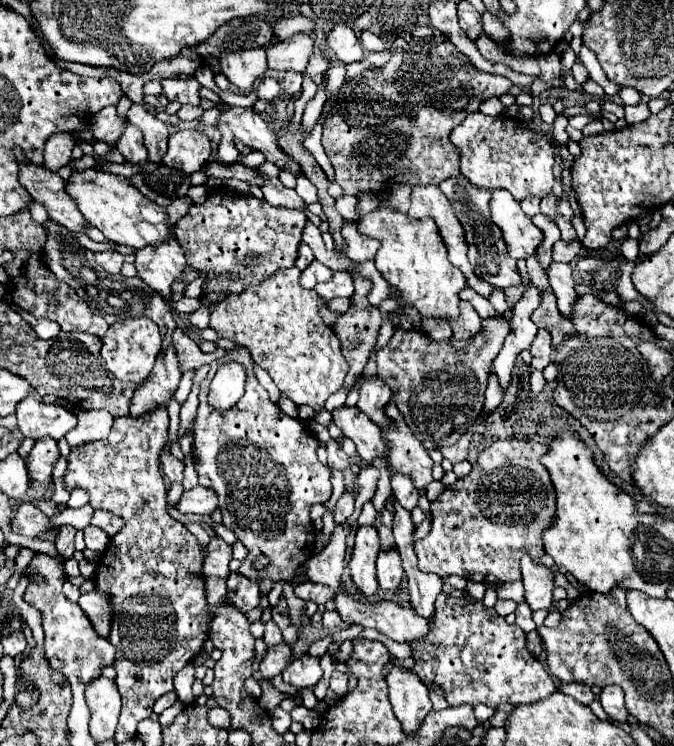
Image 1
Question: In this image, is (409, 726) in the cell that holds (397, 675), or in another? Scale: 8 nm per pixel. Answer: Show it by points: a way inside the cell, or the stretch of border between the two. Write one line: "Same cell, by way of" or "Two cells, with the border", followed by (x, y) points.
Same cell, by way of (411, 690)

